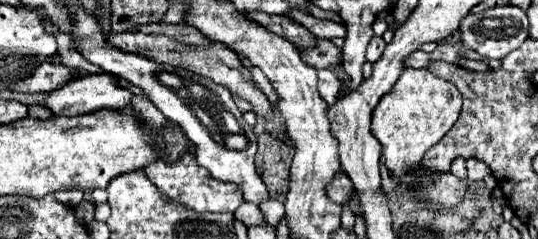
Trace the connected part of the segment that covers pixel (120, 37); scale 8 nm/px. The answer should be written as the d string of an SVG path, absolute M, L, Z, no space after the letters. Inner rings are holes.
M151 23L151 25L137 25L135 29L127 29L123 33L109 31L107 45L115 47L123 53L137 53L155 63L167 63L177 69L187 69L201 77L213 79L215 83L227 87L231 93L251 101L251 105L255 105L257 115L271 117L271 113L273 113L273 107L267 105L267 97L263 97L263 93L259 93L259 89L255 89L255 85L251 85L251 73L245 73L245 69L241 67L241 61L235 57L235 53L231 49L227 49L223 43L217 43L217 41L209 43L209 39L203 37L203 33L191 25Z

